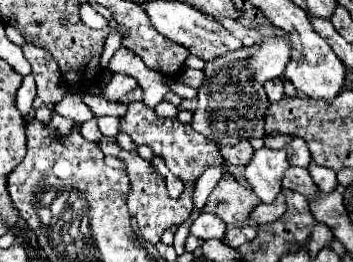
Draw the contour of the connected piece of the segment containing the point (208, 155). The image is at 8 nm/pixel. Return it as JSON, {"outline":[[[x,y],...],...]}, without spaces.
{"outline":[[[144,102],[128,104],[128,112],[120,122],[120,132],[128,134],[136,146],[142,146],[142,144],[150,146],[154,156],[160,156],[164,160],[164,164],[168,166],[168,170],[174,176],[180,176],[184,180],[184,184],[194,184],[206,166],[224,164],[224,158],[220,156],[220,150],[212,140],[194,132],[190,124],[182,124],[176,118],[174,120],[158,118],[156,112],[152,108],[148,108]]]}

